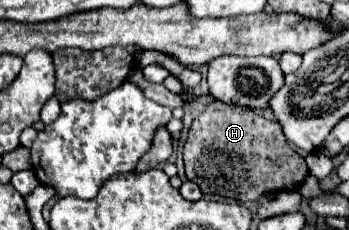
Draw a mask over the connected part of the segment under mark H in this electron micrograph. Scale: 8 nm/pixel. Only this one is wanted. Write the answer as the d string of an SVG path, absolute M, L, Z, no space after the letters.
M222 101L210 103L190 125L184 145L184 163L188 181L196 183L204 197L220 195L240 203L256 201L268 191L296 189L308 177L304 157L288 145L280 123L272 121L266 113Z

